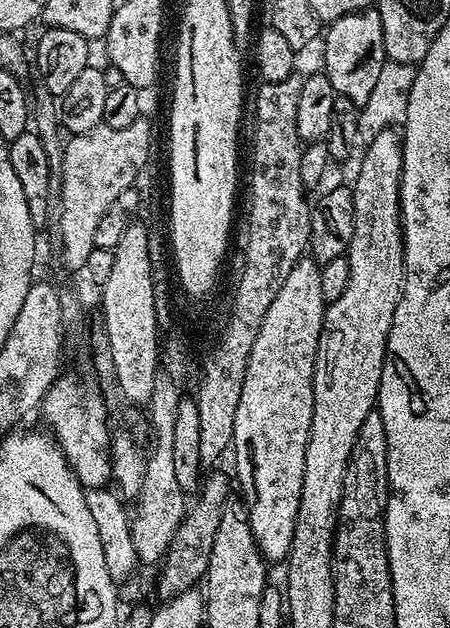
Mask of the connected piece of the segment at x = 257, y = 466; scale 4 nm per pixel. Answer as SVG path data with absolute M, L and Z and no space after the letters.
M312 257L298 259L292 265L292 273L288 273L284 285L280 285L280 293L268 305L268 313L264 313L264 321L260 325L260 333L256 333L256 341L252 341L252 353L248 357L248 369L244 373L244 389L240 389L240 406L236 408L236 425L234 426L234 442L232 444L232 455L234 451L234 467L238 470L236 483L242 486L242 495L246 498L244 514L252 529L252 537L260 549L260 553L268 560L285 560L290 553L292 545L292 533L296 529L296 513L300 509L300 489L304 485L304 453L308 445L308 433L312 425L312 405L314 404L314 366L316 365L316 353L320 341L320 329L324 321L327 303L324 301L324 293L320 293L320 273L322 268Z

